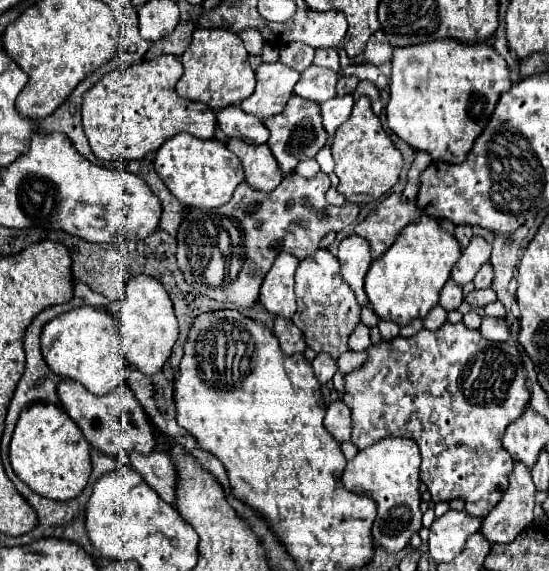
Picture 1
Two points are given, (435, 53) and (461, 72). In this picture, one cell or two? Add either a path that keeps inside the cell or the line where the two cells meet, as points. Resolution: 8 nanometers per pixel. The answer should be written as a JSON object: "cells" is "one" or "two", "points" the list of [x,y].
{"cells":"one","points":[[449,61]]}

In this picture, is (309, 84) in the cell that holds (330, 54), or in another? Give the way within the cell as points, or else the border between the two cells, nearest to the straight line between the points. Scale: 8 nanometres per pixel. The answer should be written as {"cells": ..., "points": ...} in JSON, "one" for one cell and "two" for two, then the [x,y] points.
{"cells":"two","points":[[313,64],[320,67],[328,68],[329,70],[335,72],[339,72]]}

